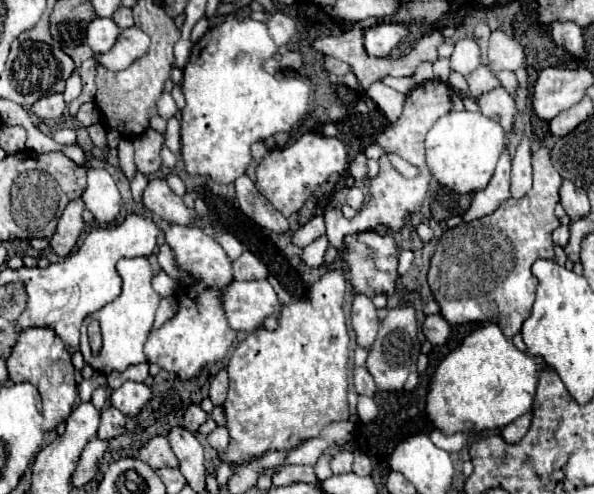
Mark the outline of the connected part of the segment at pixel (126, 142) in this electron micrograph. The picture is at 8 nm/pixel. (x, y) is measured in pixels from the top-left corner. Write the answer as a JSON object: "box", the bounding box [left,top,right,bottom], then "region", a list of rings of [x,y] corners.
{"box":[117,138,137,180],"region":[[[123,138],[119,142],[119,148],[117,150],[119,150],[119,166],[125,172],[127,180],[131,180],[133,174],[137,172],[135,170],[135,164],[133,164],[133,142],[129,138]]]}

